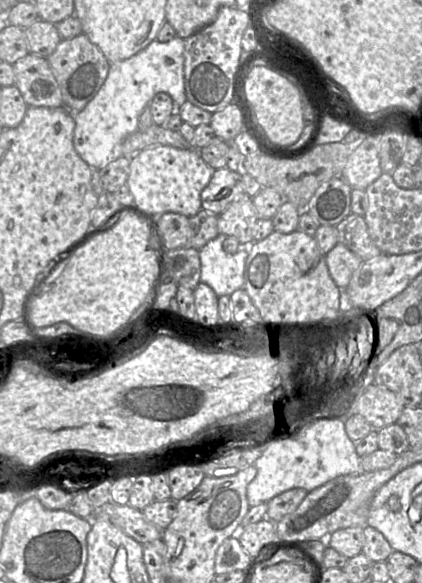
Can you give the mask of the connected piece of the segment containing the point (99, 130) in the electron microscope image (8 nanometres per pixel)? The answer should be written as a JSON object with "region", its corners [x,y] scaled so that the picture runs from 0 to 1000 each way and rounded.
{"region":[[[419,60],[396,72],[367,67],[313,98],[261,108],[256,129],[230,161],[192,190],[175,192],[173,249],[180,261],[216,288],[230,292],[291,268],[294,240],[327,223],[327,208],[339,187],[379,158],[408,168],[415,185],[443,173],[436,151],[436,67]]]}

